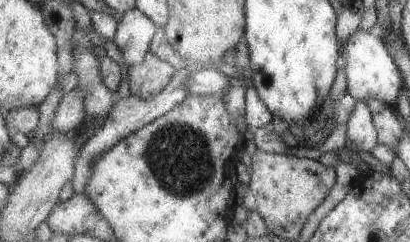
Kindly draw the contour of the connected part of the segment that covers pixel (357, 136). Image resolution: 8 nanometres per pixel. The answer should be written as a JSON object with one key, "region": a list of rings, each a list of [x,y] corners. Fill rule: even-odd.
{"region":[[[358,100],[353,113],[349,116],[347,139],[358,150],[369,153],[372,153],[372,149],[379,144],[374,115],[363,100]]]}

